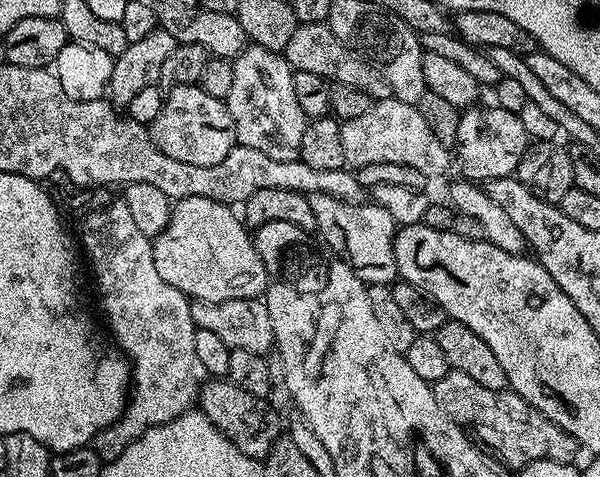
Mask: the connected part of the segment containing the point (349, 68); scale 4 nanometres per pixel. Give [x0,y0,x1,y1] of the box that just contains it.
[283,23,390,101]

